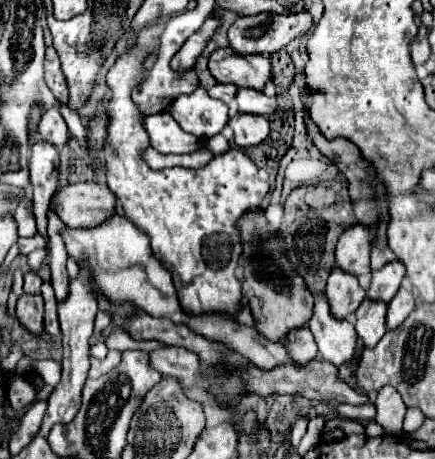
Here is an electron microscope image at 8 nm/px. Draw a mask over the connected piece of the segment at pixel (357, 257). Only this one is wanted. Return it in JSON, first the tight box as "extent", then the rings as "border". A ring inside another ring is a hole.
{"extent":[336,223,370,277],"border":[[[354,223],[346,227],[336,245],[336,265],[356,277],[370,273],[370,227]]]}

